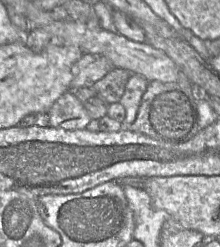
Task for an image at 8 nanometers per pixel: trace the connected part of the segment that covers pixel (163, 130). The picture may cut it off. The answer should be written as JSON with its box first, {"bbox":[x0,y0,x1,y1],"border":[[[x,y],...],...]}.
{"bbox":[128,81,201,142],"border":[[[151,81],[142,97],[137,117],[128,128],[158,140],[173,142],[187,140],[201,130],[198,123],[198,97],[199,93],[193,86]]]}

